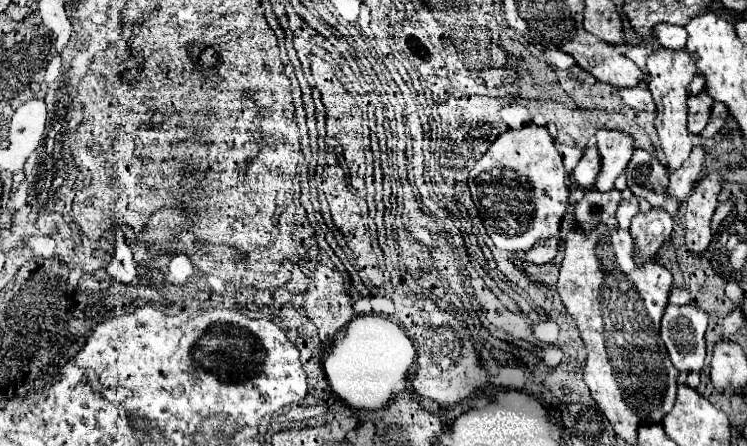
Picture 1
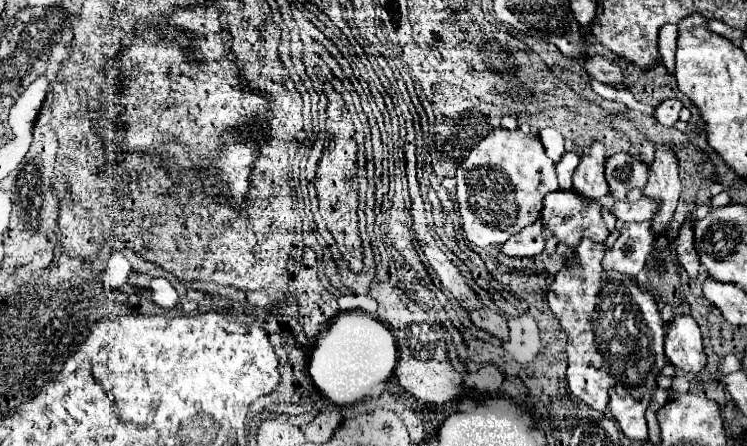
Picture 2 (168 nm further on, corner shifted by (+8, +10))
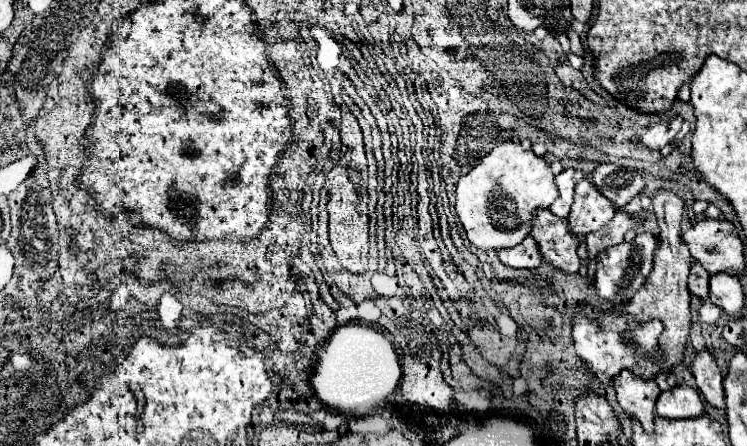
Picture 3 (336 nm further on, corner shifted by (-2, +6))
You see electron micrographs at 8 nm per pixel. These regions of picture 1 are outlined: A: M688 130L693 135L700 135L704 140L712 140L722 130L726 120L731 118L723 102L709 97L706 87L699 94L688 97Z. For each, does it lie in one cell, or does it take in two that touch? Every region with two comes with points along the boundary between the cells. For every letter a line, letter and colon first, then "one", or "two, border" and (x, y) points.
A: two, border (715, 101), (711, 108), (710, 117), (700, 134)

